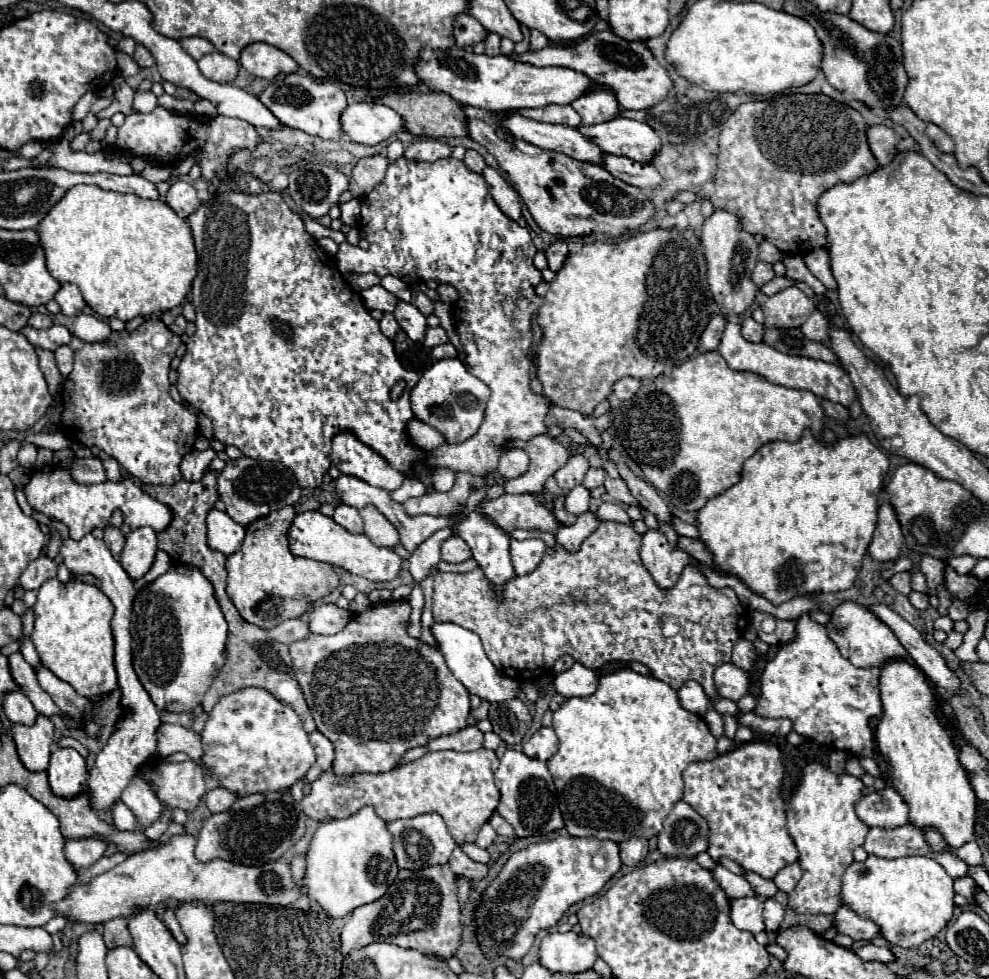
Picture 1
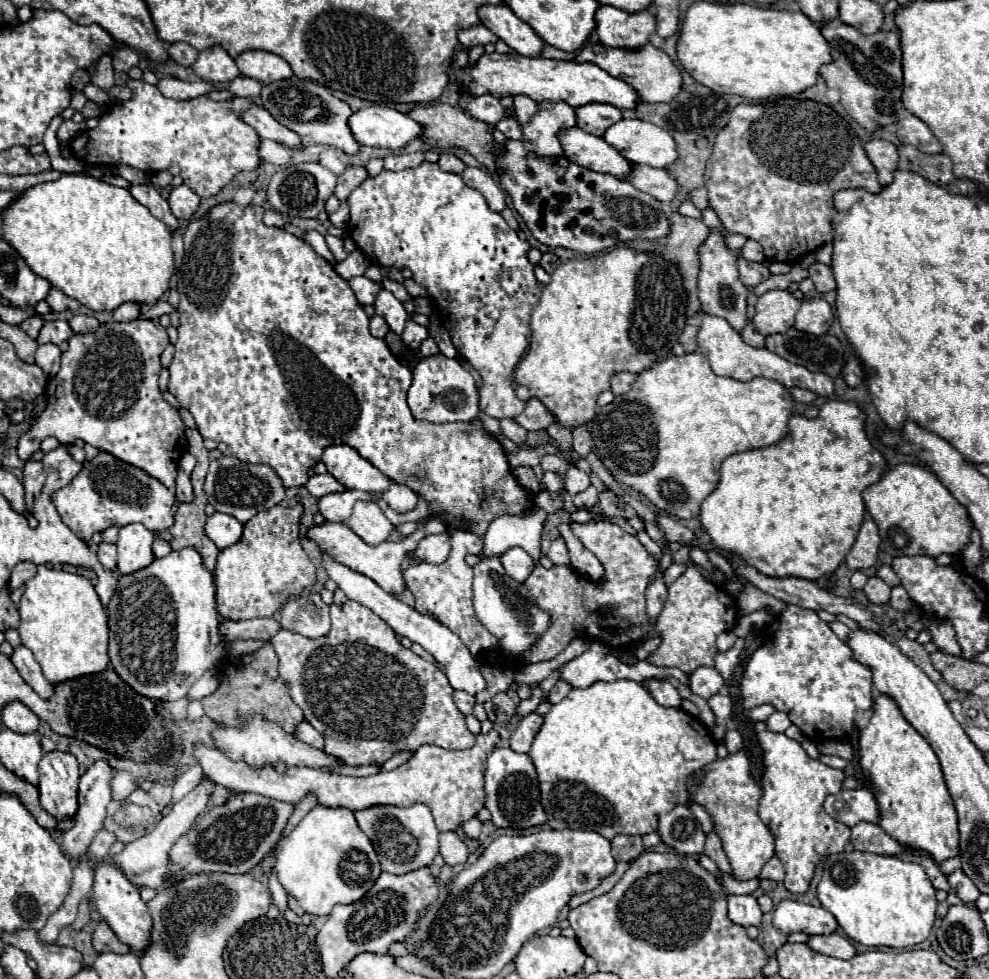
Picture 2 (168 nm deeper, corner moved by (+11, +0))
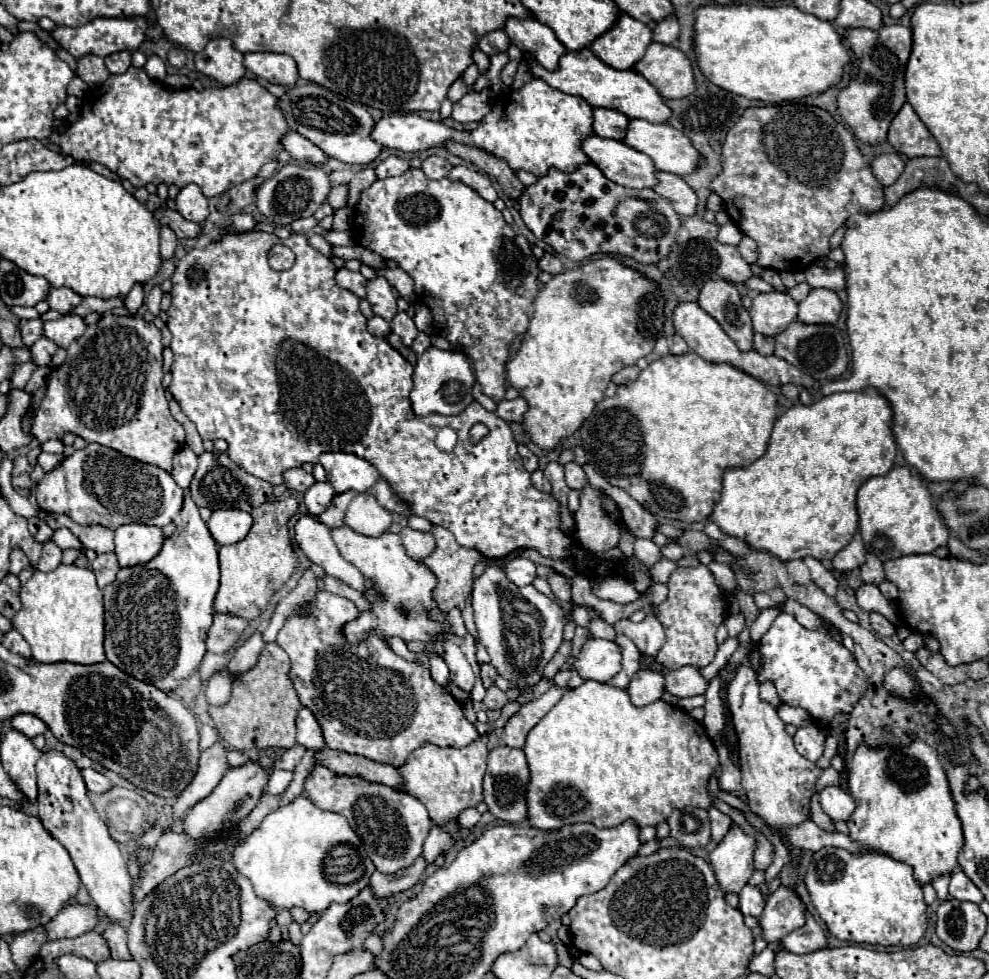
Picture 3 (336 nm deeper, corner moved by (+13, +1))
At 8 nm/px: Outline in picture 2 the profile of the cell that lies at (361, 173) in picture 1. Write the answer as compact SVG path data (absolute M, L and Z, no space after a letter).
M351 165L347 167L341 175L339 175L339 181L337 181L337 187L335 187L335 197L339 201L347 201L349 193L359 187L363 181L367 179L367 169L365 167L359 167L359 165Z

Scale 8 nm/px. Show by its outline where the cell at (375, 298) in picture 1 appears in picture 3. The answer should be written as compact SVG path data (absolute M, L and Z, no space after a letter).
M341 268L337 270L335 274L335 282L345 288L345 290L351 290L353 294L357 294L359 298L365 298L365 278L359 274L359 272L351 272L347 268Z

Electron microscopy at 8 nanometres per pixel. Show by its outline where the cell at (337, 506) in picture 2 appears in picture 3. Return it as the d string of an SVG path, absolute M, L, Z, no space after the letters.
M315 482L303 494L303 502L305 502L309 514L319 516L331 504L333 496L335 496L335 492L333 492L333 486L329 482Z

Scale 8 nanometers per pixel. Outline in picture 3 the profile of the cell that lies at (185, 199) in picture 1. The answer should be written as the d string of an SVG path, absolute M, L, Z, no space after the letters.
M189 184L183 190L179 190L177 196L177 210L191 222L203 222L209 216L207 198L203 196L201 188L197 184Z

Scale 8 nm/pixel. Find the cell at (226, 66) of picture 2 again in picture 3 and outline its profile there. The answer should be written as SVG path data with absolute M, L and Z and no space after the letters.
M213 38L203 52L195 54L195 68L223 86L235 84L245 76L243 54L227 38Z

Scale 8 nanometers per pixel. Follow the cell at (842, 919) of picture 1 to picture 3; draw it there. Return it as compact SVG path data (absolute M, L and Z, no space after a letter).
M779 886L767 898L763 914L759 916L763 940L777 942L791 930L801 928L801 924L805 924L805 904L785 886Z

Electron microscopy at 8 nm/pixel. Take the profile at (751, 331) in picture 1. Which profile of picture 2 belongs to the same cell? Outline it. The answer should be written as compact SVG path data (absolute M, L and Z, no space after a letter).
M749 321L749 323L745 325L745 329L741 331L741 339L743 339L747 345L753 345L753 347L763 347L763 343L765 343L765 337L753 327L751 321Z

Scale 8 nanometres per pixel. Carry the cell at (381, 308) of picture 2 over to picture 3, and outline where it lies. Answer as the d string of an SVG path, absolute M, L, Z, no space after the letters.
M377 276L373 280L367 280L365 288L367 288L367 300L369 300L373 312L389 322L397 314L395 296L391 292L389 282L383 276Z

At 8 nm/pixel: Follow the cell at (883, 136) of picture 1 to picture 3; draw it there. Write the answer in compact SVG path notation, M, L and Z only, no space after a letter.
M883 154L883 156L877 156L873 160L871 168L873 168L875 178L883 186L889 186L889 184L893 184L901 176L901 172L905 168L905 162L903 162L903 158L899 154Z

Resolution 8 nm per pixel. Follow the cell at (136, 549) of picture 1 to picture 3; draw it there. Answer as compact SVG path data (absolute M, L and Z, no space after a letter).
M127 524L115 530L115 554L121 568L147 564L163 546L163 530L159 526Z

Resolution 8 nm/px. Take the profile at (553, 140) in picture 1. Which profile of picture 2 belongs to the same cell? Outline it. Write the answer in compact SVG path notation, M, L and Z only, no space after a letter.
M569 127L559 131L559 141L565 151L565 157L573 163L591 171L609 173L619 179L629 179L631 163L613 147L609 147L601 137L585 133L579 127Z

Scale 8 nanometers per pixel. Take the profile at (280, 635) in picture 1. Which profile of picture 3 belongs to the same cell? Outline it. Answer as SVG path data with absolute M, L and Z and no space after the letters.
M213 614L213 624L207 634L207 652L223 654L235 644L235 638L245 630L249 620L229 614Z

